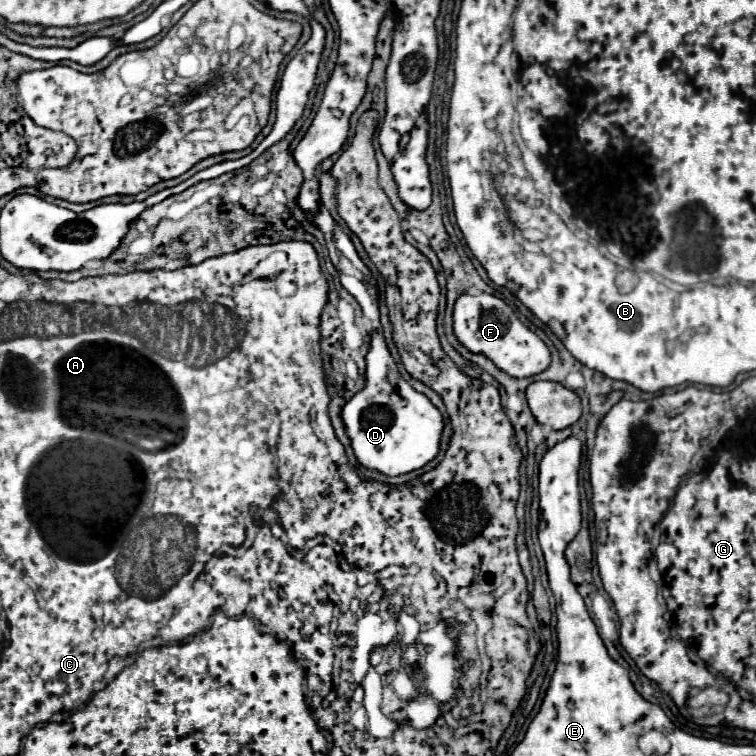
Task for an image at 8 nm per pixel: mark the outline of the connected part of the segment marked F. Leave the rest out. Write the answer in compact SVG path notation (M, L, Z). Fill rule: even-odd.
M466 292L458 296L454 304L454 334L460 340L460 344L466 346L470 352L484 354L500 370L514 378L534 376L550 366L548 346L518 320L518 316L504 300L492 294L482 292L472 296Z

